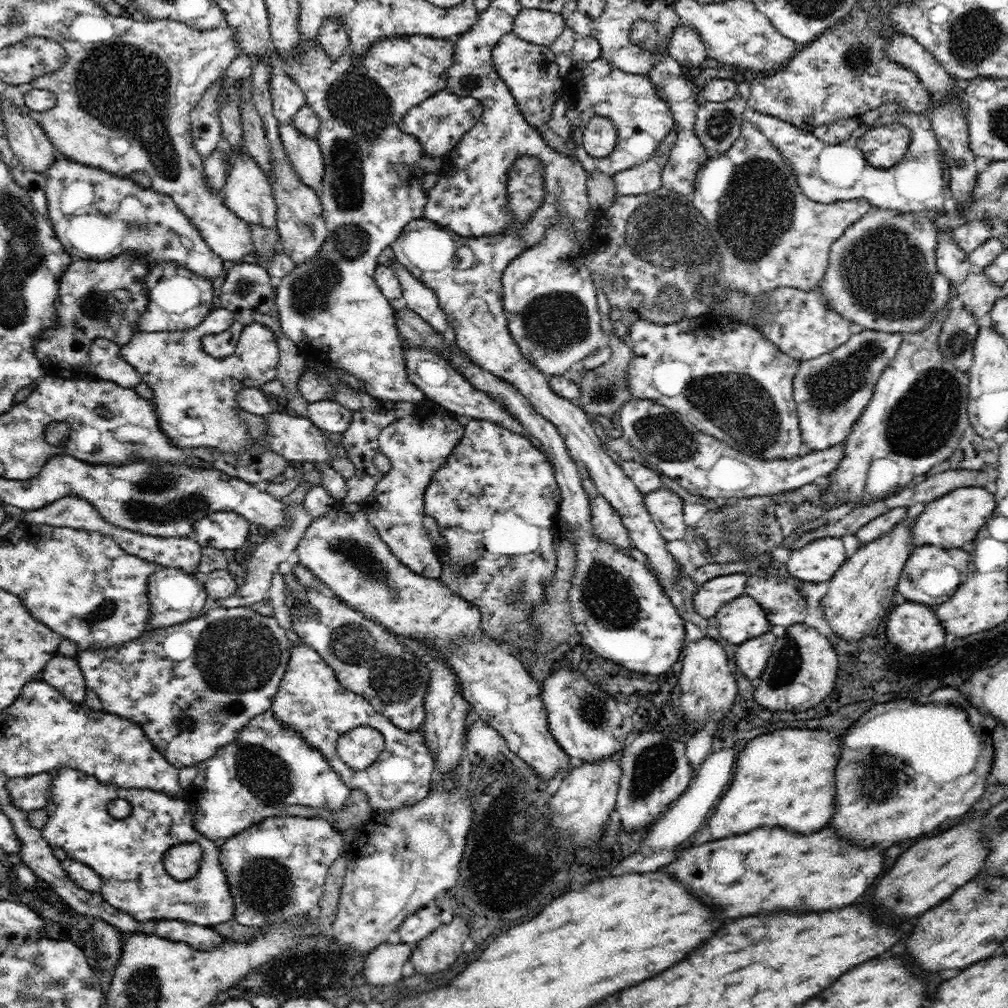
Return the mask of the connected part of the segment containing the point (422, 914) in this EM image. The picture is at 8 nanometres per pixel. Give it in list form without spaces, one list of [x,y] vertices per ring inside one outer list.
[[[434,901],[428,902],[422,908],[416,910],[412,914],[409,914],[402,924],[397,928],[402,943],[412,944],[412,942],[418,942],[423,938],[426,938],[429,934],[432,934],[441,924],[440,912],[443,907],[436,907]]]

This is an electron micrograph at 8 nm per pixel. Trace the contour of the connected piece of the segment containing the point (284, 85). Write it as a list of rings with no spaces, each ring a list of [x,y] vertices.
[[[272,74],[270,89],[276,121],[279,125],[292,124],[298,110],[306,104],[304,92],[288,74]]]

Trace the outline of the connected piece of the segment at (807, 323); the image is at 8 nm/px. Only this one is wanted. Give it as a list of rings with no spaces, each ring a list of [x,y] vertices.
[[[779,286],[766,293],[761,304],[765,306],[765,313],[760,313],[760,309],[752,297],[748,297],[740,291],[732,291],[723,300],[721,310],[725,314],[737,314],[741,320],[753,316],[757,320],[757,324],[761,326],[762,334],[770,342],[776,344],[781,352],[797,361],[813,360],[832,352],[851,337],[852,321],[844,319],[844,316],[834,311],[832,307],[828,307],[826,297],[819,286],[808,292],[789,286]]]

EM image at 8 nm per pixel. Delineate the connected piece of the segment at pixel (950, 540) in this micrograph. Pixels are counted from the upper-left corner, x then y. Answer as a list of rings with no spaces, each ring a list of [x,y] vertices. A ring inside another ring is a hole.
[[[958,487],[926,504],[924,511],[915,518],[916,522],[910,528],[913,546],[934,545],[948,550],[961,548],[973,542],[980,529],[993,518],[995,506],[994,495],[984,487]]]

